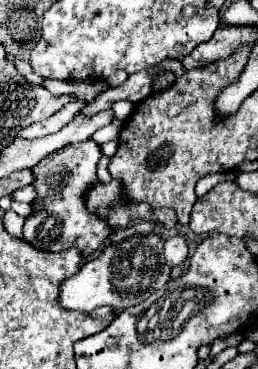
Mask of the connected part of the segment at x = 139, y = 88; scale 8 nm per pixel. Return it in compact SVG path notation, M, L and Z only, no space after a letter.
M153 66L149 70L131 74L121 86L107 88L103 94L99 94L93 102L89 102L85 106L85 110L81 114L95 114L97 110L107 110L117 100L129 100L133 104L141 102L141 98L147 98L153 92L153 80L159 76L159 72L161 70L157 66Z

